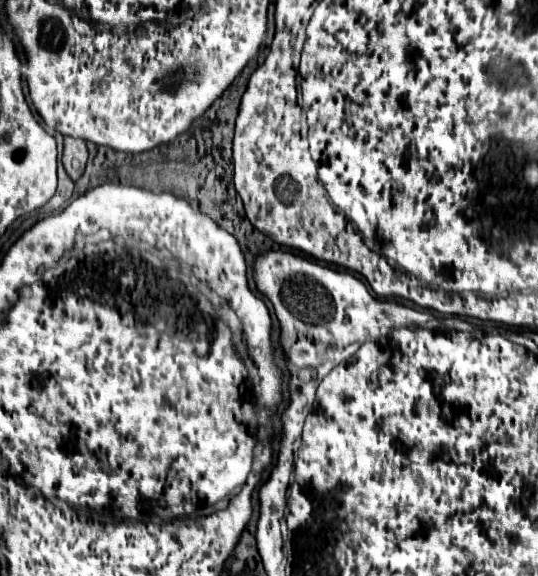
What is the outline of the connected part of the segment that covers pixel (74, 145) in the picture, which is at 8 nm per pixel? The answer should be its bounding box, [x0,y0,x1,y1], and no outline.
[62,137,88,181]

